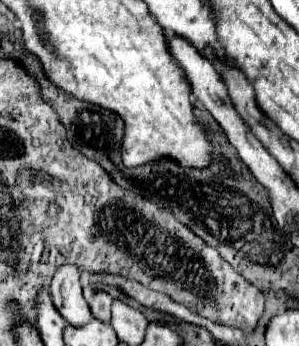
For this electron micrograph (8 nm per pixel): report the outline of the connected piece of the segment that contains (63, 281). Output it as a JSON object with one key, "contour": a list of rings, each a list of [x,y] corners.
{"contour":[[[61,265],[49,285],[51,299],[69,325],[85,325],[93,315],[83,297],[79,269],[75,265]]]}

